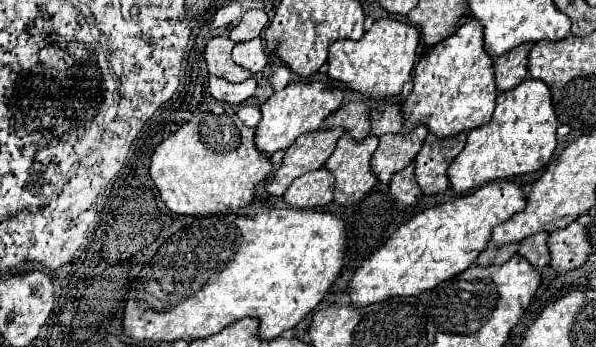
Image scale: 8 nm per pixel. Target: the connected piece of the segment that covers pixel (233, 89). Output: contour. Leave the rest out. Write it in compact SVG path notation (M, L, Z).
M210 76L208 78L210 84L208 84L208 90L210 94L220 100L220 102L226 102L226 104L242 104L246 102L254 90L256 90L256 80L254 78L248 78L246 82L240 82L240 84L232 84L228 80L222 80L218 76Z

